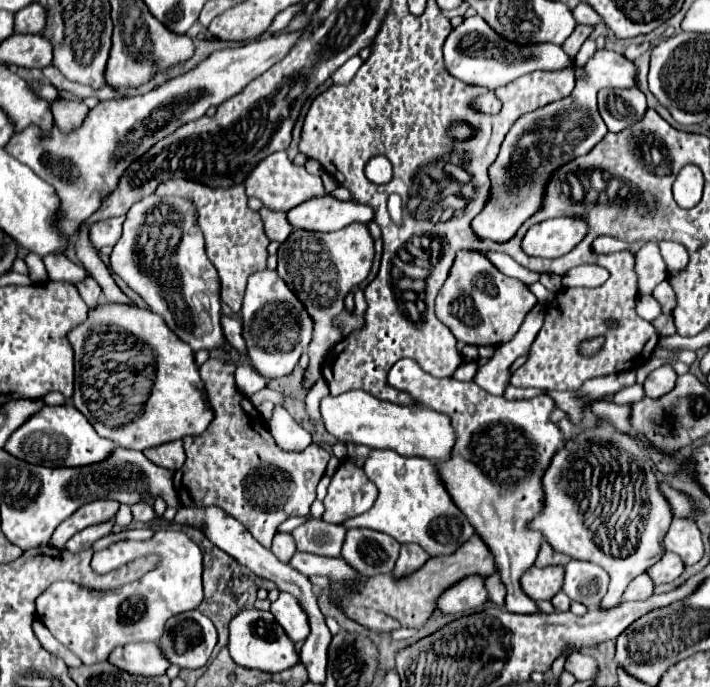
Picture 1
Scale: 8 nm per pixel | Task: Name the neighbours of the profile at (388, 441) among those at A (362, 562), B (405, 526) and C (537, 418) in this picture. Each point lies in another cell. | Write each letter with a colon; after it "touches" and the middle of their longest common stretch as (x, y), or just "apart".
A: apart
B: touches (403, 454)
C: touches (450, 424)

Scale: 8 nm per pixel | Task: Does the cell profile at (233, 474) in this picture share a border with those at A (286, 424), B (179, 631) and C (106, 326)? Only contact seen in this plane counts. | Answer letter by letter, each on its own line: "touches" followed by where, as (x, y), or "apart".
A: touches (283, 448)
B: apart
C: touches (207, 403)

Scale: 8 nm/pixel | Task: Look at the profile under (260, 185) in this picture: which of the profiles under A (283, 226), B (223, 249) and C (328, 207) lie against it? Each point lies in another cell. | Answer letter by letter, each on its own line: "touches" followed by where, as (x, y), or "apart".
A: touches (274, 210)
B: touches (245, 191)
C: touches (305, 202)

